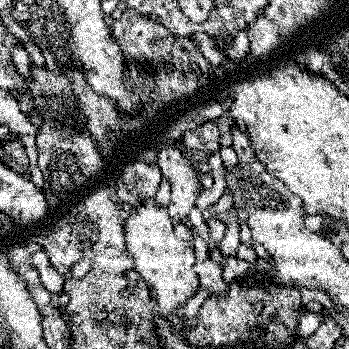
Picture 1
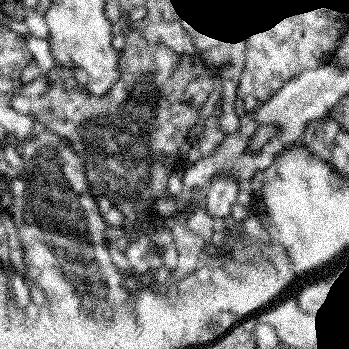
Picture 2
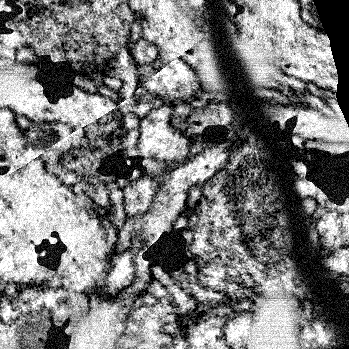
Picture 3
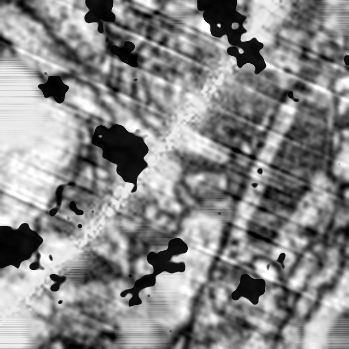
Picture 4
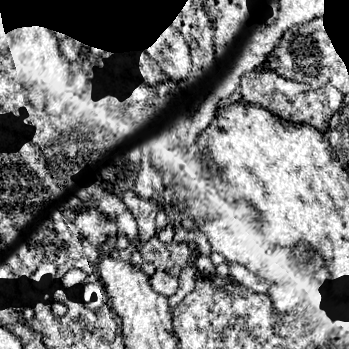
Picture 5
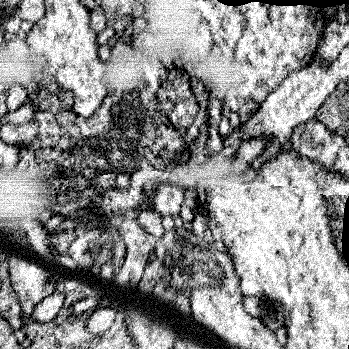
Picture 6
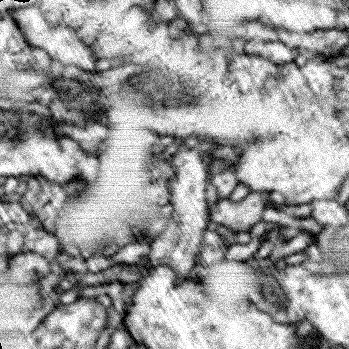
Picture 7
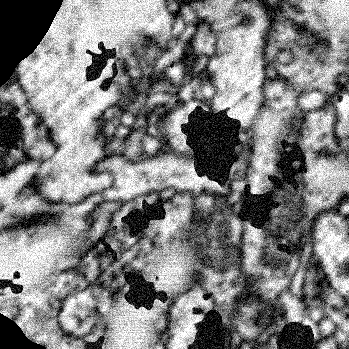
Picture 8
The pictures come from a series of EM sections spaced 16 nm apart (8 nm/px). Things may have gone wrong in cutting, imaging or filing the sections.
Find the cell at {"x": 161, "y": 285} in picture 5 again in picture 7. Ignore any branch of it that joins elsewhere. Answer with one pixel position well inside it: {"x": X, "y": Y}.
{"x": 330, "y": 212}

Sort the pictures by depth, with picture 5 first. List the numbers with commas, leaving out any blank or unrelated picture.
5, 2, 6, 3, 4, 8, 1, 7

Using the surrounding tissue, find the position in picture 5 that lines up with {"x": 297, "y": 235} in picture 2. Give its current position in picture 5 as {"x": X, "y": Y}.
{"x": 255, "y": 183}

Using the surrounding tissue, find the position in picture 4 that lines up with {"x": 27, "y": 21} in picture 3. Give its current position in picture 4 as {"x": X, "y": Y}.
{"x": 60, "y": 339}

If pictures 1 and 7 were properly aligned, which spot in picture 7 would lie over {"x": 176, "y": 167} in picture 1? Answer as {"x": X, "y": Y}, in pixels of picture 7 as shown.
{"x": 226, "y": 214}

